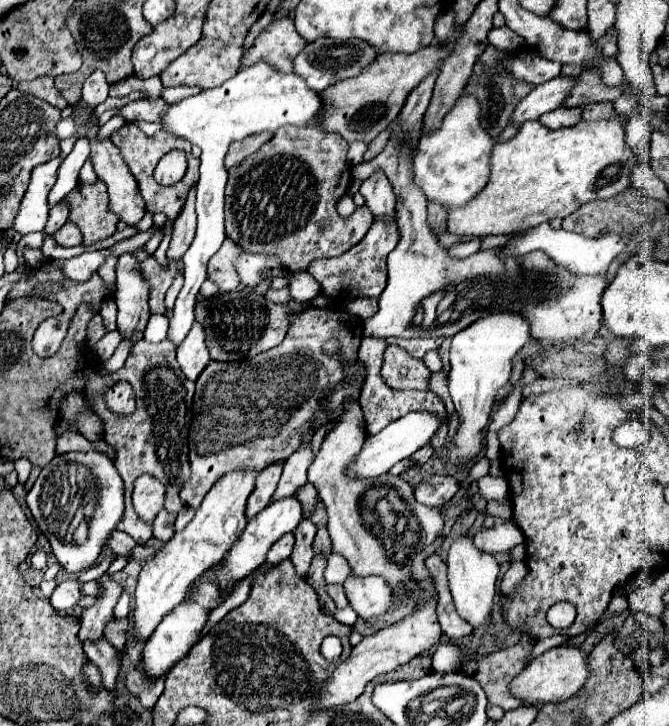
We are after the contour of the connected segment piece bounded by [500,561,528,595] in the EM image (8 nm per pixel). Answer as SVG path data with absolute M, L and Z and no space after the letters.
M524 561L512 563L512 565L510 565L510 569L506 571L504 579L502 579L502 585L500 585L502 593L504 593L504 595L514 595L514 593L516 593L516 585L524 579L524 573L528 573L528 569L526 569L526 563L524 563Z

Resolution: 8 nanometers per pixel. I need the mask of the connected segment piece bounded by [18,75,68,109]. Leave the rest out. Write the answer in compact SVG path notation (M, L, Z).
M40 77L40 79L32 79L32 81L24 81L24 83L18 83L18 89L24 91L24 93L30 93L34 97L40 97L44 101L48 101L50 105L58 107L58 109L64 109L68 103L66 99L60 95L60 91L56 89L54 85L54 77Z

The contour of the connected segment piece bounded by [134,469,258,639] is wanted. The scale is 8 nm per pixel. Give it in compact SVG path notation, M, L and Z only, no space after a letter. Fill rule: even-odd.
M236 469L222 475L204 497L194 519L182 531L174 533L174 537L150 561L146 561L136 587L136 637L148 639L156 625L164 619L164 615L168 615L168 611L184 601L192 581L196 581L206 569L220 563L220 559L228 553L228 547L232 547L232 543L240 537L240 531L244 531L248 523L244 509L246 499L254 491L256 479L258 471L250 469Z

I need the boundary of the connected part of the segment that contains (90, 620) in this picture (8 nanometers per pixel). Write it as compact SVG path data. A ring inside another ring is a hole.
M102 575L98 583L104 587L98 595L98 601L84 611L80 617L80 641L98 641L104 635L104 627L114 619L114 607L122 595L122 585L112 581L108 575Z

